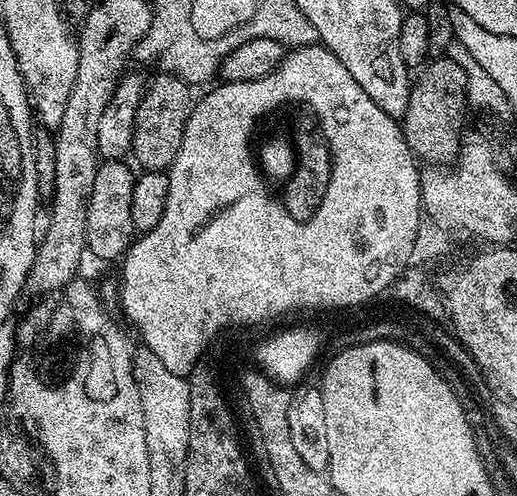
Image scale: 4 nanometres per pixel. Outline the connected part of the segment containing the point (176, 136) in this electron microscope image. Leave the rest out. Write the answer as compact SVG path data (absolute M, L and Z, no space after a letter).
M157 73L157 78L147 83L142 100L138 104L138 116L134 120L134 140L131 157L136 158L135 165L141 171L167 171L172 161L178 156L178 148L182 148L182 136L186 132L186 124L192 115L194 97L189 83L177 74Z

